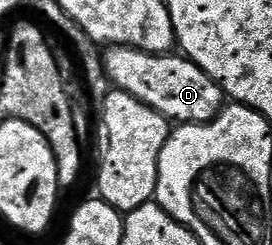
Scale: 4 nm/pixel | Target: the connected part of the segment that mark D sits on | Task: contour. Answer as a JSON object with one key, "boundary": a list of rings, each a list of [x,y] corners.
{"boundary":[[[110,47],[104,52],[103,62],[105,72],[110,84],[118,91],[131,93],[143,105],[155,109],[159,114],[174,124],[182,123],[210,123],[215,116],[226,106],[227,96],[214,79],[207,77],[199,65],[195,65],[190,59],[181,53],[166,53],[164,55],[152,55],[146,51],[136,51],[133,47]]]}

